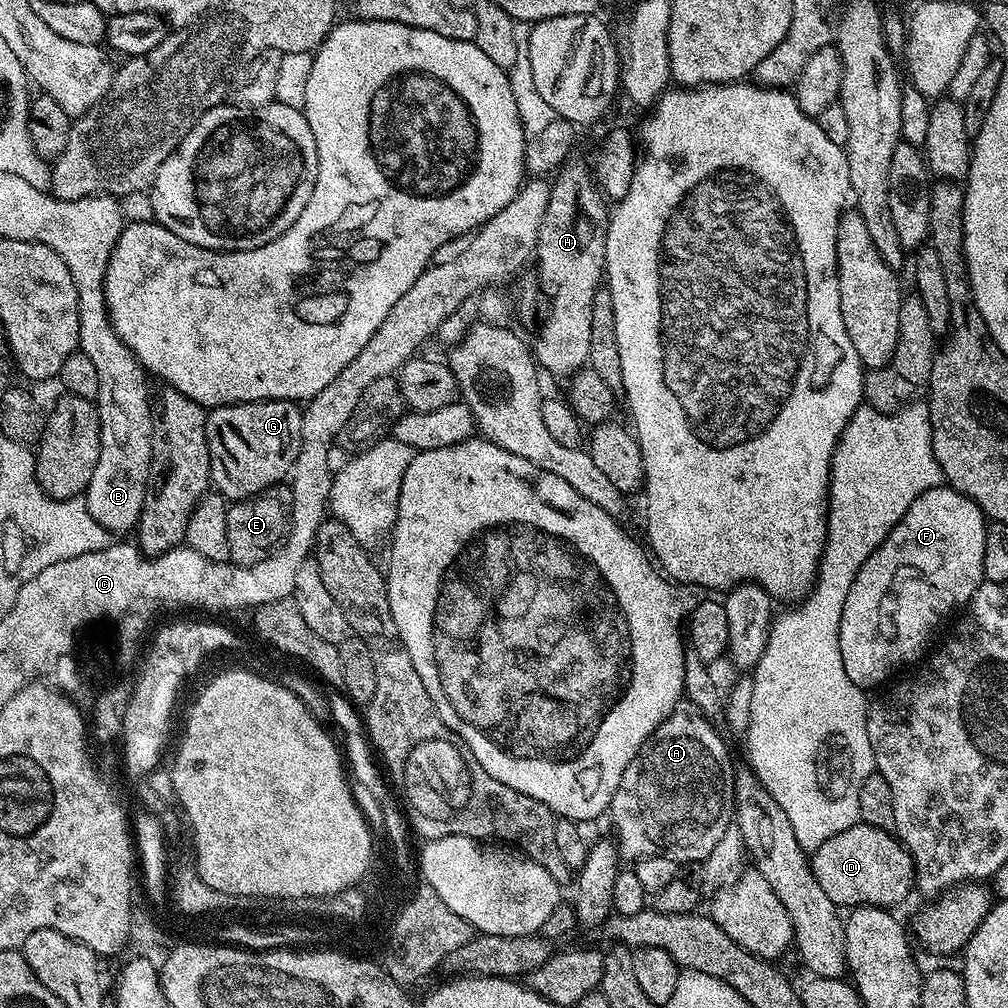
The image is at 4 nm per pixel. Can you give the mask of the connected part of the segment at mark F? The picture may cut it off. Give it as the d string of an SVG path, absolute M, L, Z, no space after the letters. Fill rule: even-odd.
M931 488L910 502L910 510L906 510L882 546L878 546L874 554L866 558L862 570L858 570L858 578L854 578L850 594L846 594L846 602L842 606L838 646L842 650L842 666L846 666L846 678L850 678L854 686L871 690L883 680L891 681L891 676L903 664L916 659L919 661L925 655L924 643L931 638L932 631L955 608L963 609L974 590L985 583L982 553L986 550L987 529L983 510L953 488Z

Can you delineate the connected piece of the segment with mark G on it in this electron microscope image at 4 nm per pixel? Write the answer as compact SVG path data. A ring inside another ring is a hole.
M258 400L254 404L223 404L208 412L206 442L210 450L211 483L229 502L267 493L292 471L302 442L301 405L291 400Z

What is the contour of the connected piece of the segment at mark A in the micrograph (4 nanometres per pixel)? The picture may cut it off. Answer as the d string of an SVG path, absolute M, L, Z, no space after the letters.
M678 706L654 729L652 737L640 747L638 754L630 762L630 766L626 766L626 770L622 774L622 782L610 805L612 828L616 831L614 839L617 848L620 849L621 857L625 861L635 862L651 856L665 856L677 862L683 862L683 860L688 860L684 862L703 862L710 854L710 850L714 850L714 846L718 846L718 838L722 838L722 834L726 834L726 830L734 820L734 763L732 764L732 756L728 753L728 748L724 745L724 740L720 737L720 732L716 727L717 725L706 719L698 709L691 706Z

